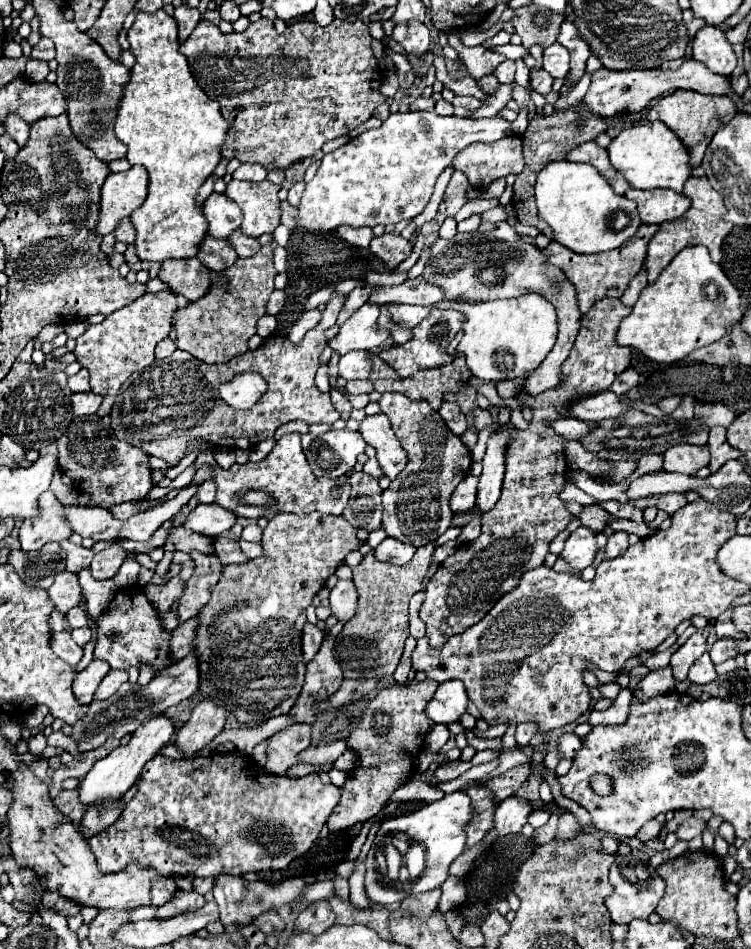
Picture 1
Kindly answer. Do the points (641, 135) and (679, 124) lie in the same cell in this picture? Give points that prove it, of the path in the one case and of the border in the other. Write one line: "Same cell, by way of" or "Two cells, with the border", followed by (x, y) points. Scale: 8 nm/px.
Two cells, with the border (646, 121), (663, 122), (674, 134), (678, 135), (678, 138), (681, 139), (682, 144), (684, 144), (688, 151), (691, 169)

